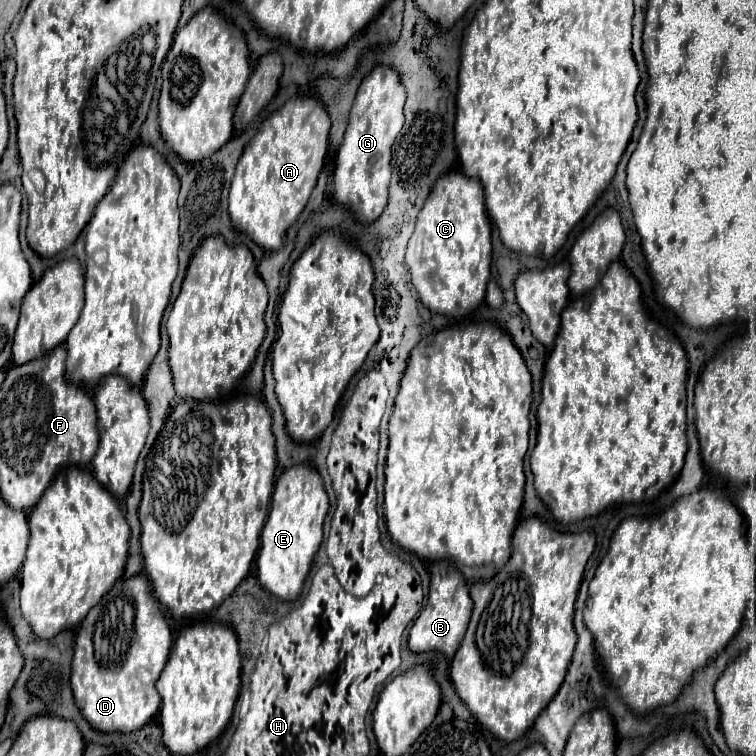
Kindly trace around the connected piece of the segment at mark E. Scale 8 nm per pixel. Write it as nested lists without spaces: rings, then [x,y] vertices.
[[[311,466],[287,468],[271,498],[269,518],[261,532],[261,548],[257,554],[259,584],[279,600],[295,600],[303,590],[303,582],[311,570],[313,558],[323,540],[323,522],[329,510],[329,498],[319,472]]]

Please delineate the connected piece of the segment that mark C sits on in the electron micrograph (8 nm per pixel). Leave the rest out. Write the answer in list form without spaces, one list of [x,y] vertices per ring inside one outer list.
[[[447,172],[437,180],[425,208],[419,212],[405,262],[421,302],[437,314],[459,318],[485,300],[491,276],[491,222],[479,180],[463,172]]]

